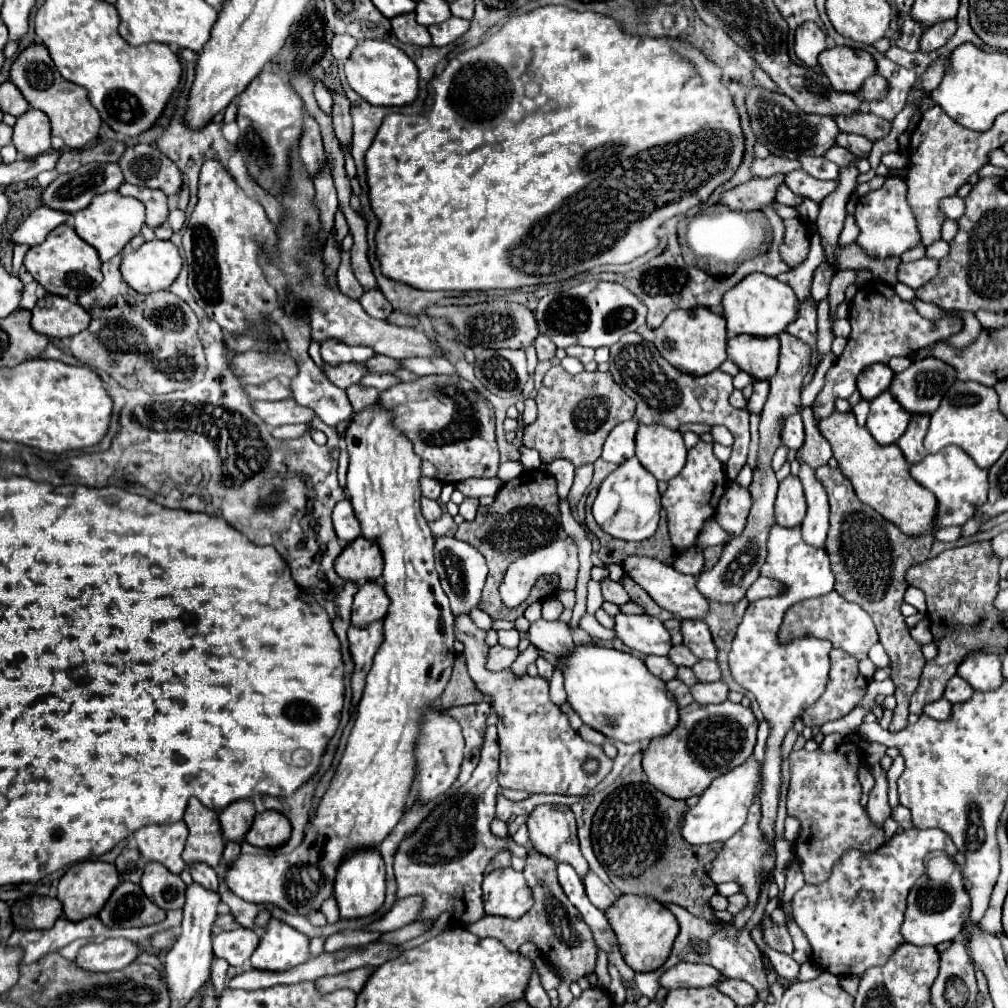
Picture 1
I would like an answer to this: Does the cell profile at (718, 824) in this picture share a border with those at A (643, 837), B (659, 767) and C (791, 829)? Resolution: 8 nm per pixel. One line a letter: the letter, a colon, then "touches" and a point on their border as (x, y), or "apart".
A: touches (691, 843)
B: touches (725, 773)
C: apart

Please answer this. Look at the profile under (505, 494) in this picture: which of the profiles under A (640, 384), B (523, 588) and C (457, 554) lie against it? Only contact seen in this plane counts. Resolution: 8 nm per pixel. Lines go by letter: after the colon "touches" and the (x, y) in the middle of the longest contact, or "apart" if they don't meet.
A: apart
B: touches (534, 584)
C: touches (484, 559)

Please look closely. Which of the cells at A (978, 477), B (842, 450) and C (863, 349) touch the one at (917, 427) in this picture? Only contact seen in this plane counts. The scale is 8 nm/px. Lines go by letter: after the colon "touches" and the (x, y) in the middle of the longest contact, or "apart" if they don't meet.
A: touches (919, 461)
B: touches (903, 453)
C: apart

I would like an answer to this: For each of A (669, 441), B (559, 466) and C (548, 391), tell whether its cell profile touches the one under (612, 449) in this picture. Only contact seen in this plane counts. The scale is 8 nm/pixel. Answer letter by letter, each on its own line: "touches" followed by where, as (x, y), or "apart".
A: touches (634, 438)
B: apart
C: touches (610, 432)

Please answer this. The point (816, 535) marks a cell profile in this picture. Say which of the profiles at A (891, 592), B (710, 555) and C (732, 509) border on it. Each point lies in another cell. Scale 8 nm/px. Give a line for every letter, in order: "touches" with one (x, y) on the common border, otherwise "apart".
A: touches (828, 505)
B: apart
C: apart

